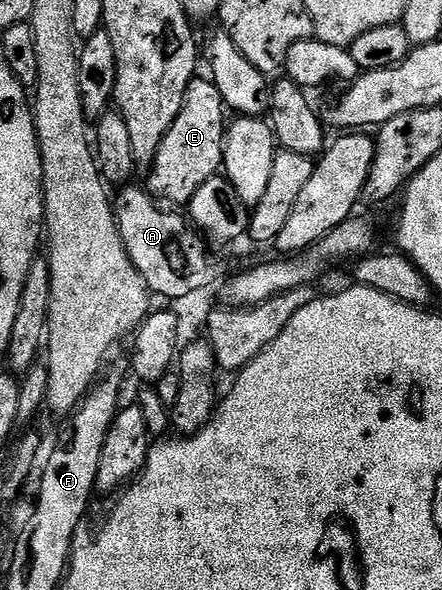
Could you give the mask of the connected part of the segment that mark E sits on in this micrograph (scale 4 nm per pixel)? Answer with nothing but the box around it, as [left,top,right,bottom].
[149,76,228,208]

